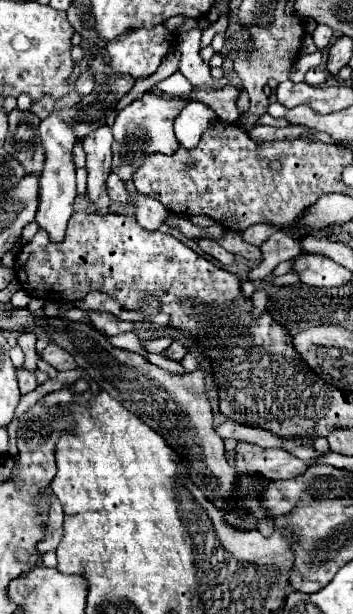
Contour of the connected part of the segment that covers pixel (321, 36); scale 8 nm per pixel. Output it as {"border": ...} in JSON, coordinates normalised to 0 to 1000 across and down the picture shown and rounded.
{"border":[[[904,39],[898,46],[892,46],[892,52],[887,52],[887,65],[892,65],[892,75],[909,81],[909,78],[921,78],[932,68],[938,68],[938,62],[943,62],[943,49],[926,42],[926,39]]]}

